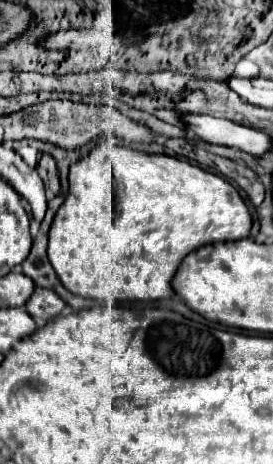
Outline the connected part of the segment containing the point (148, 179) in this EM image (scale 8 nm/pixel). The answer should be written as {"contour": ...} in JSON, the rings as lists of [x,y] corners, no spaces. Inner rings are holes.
{"contour":[[[107,136],[89,154],[85,154],[83,158],[79,158],[77,162],[73,162],[69,166],[69,192],[65,194],[65,202],[59,206],[59,210],[53,218],[53,224],[49,228],[47,254],[49,254],[49,262],[55,268],[61,284],[77,296],[95,298],[95,300],[119,300],[119,302],[125,302],[125,300],[165,300],[173,294],[171,278],[173,278],[177,266],[181,264],[183,256],[187,256],[195,248],[215,242],[215,240],[247,238],[251,224],[253,224],[253,220],[251,220],[249,208],[245,206],[245,200],[241,198],[241,194],[229,184],[229,180],[225,180],[225,178],[221,178],[221,176],[217,176],[197,164],[191,164],[189,160],[181,160],[177,156],[137,152],[137,150],[125,148],[121,144],[113,144],[113,136]]]}

